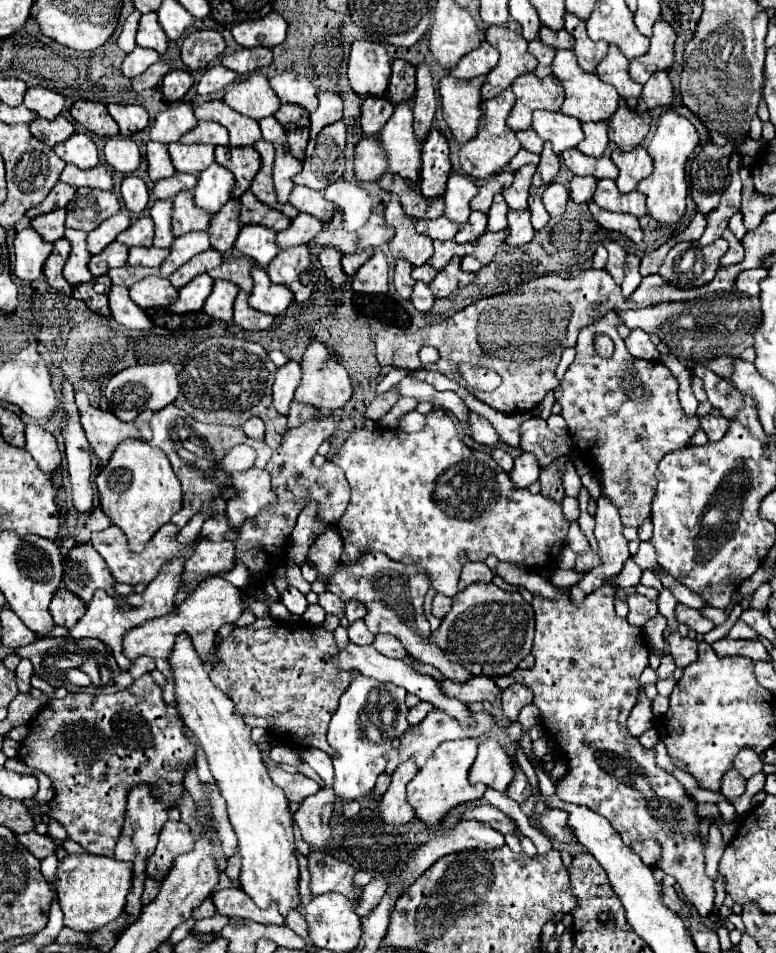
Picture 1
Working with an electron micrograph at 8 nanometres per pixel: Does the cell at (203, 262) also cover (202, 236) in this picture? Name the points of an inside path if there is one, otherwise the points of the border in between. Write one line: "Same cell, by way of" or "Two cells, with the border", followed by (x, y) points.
Two cells, with the border (169, 278), (175, 271), (179, 270), (179, 267), (194, 259), (195, 255), (204, 253), (212, 248)

